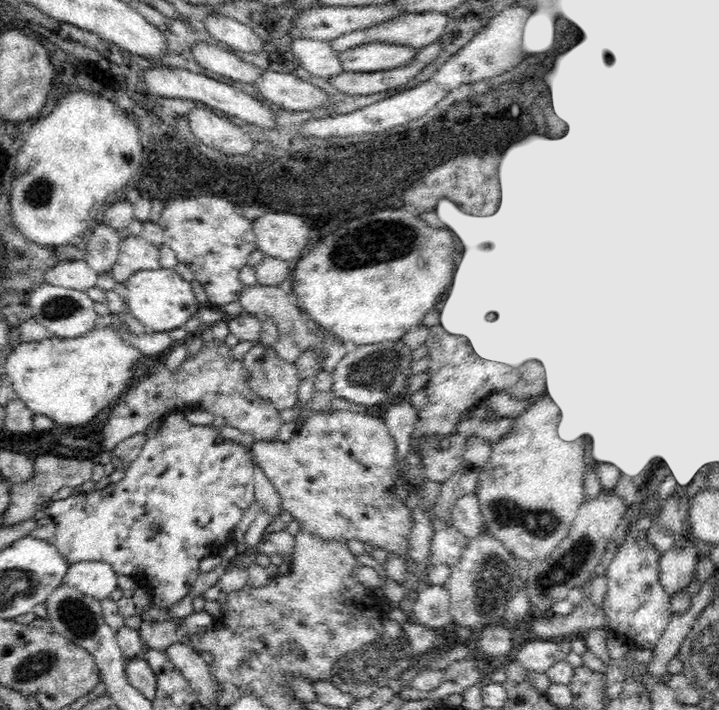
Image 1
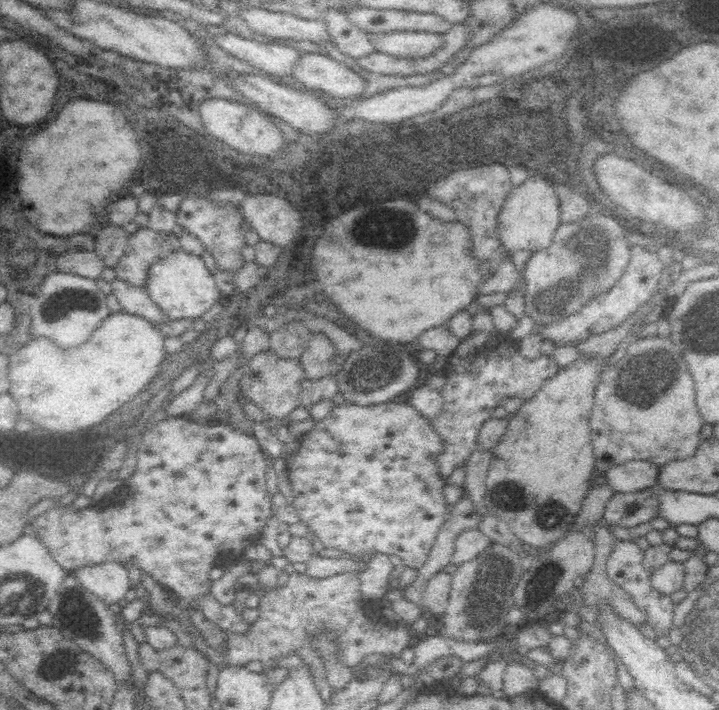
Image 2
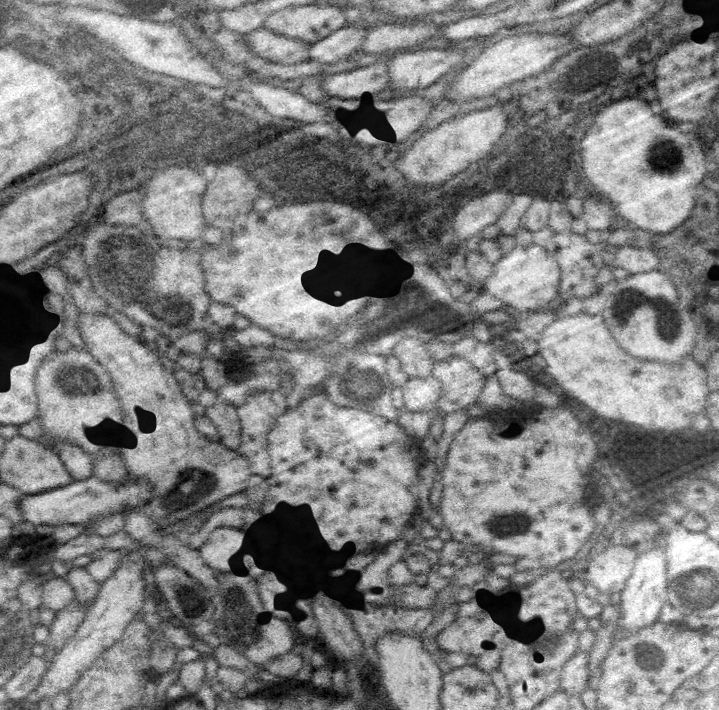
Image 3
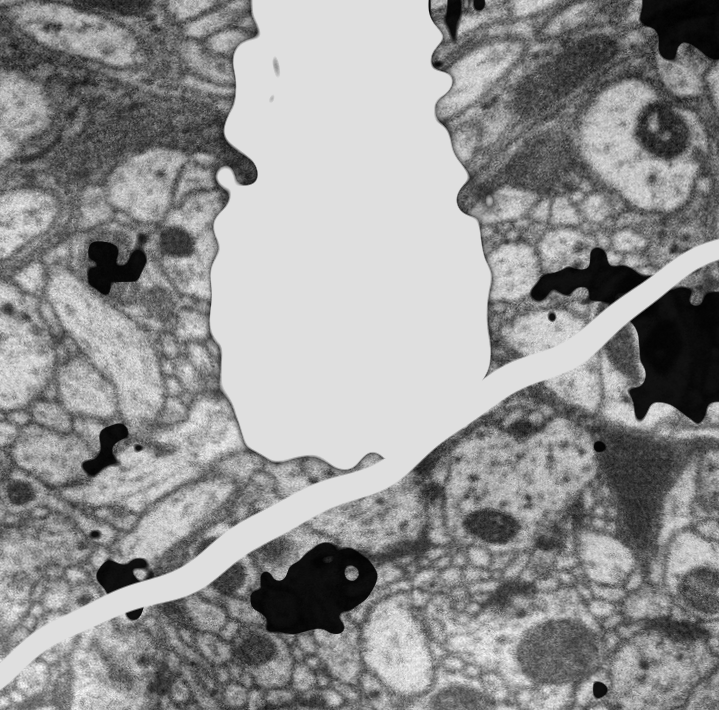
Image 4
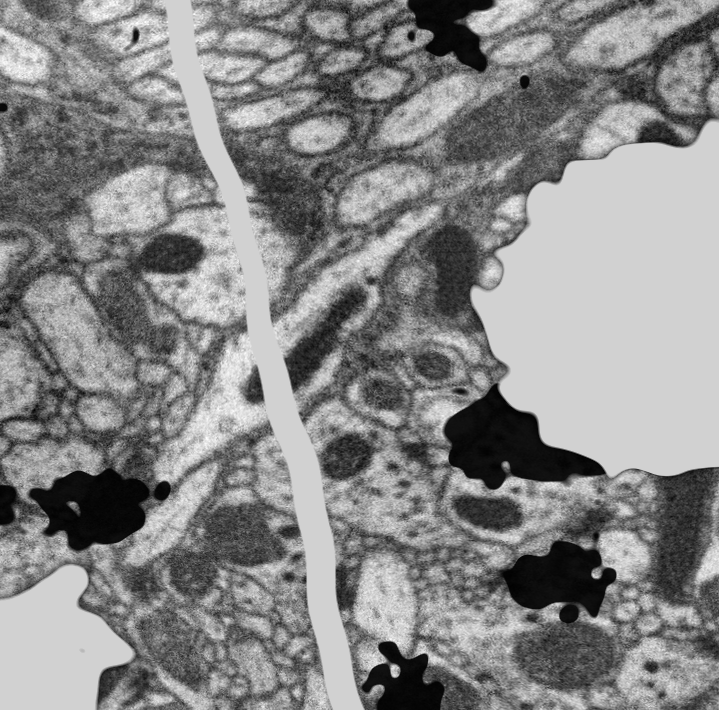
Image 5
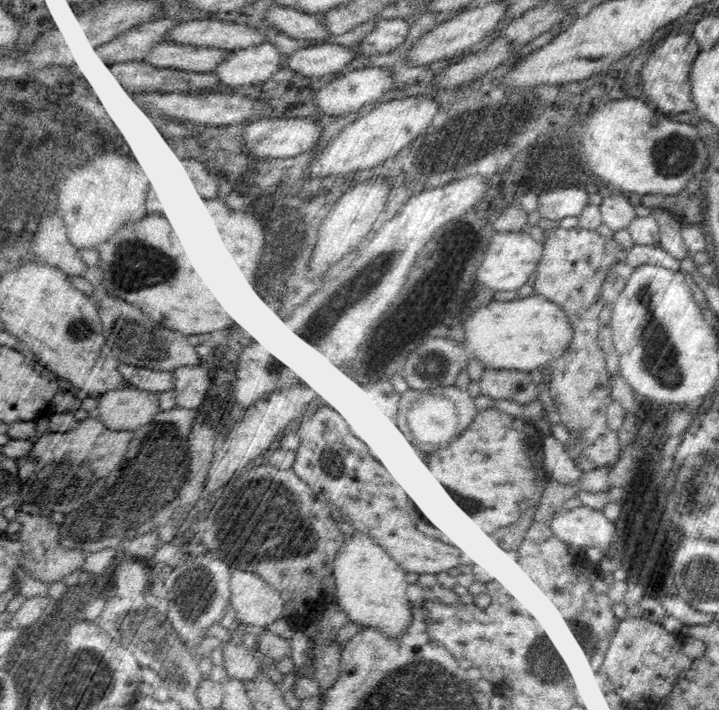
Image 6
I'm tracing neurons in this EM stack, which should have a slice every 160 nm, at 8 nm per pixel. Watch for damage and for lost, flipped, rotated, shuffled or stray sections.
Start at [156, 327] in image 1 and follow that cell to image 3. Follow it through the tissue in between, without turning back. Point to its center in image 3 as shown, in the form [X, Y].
[527, 279]

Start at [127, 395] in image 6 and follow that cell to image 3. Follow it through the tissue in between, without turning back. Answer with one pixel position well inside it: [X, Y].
[76, 403]

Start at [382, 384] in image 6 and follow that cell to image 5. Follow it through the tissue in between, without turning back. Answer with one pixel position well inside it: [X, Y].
[378, 396]

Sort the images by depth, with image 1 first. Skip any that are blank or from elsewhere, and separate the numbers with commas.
1, 2, 3, 4, 5, 6

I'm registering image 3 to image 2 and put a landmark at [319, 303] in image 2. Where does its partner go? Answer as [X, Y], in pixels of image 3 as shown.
[399, 303]

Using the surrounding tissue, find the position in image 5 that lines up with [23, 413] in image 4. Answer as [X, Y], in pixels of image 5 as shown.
[6, 433]

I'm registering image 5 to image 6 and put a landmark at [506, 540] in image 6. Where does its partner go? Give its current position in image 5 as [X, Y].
[513, 546]

